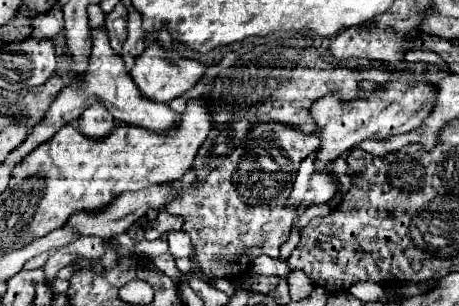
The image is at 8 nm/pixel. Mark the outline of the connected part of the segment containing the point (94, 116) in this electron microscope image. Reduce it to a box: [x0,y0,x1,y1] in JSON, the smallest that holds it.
[76,103,116,141]

